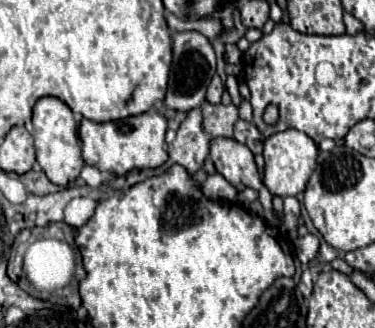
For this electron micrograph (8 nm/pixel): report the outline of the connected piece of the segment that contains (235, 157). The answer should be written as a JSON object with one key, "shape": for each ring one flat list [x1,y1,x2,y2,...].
{"shape":[[218,138,210,144,210,160,218,174,222,174,232,186,242,188,242,184,259,192,259,201,264,208,264,219,271,226,278,226,280,219,272,207,272,198,262,183,262,178,254,164,254,154,238,144,234,138]]}

